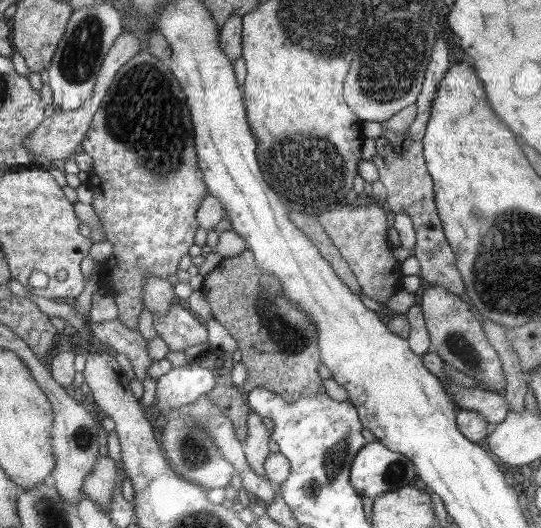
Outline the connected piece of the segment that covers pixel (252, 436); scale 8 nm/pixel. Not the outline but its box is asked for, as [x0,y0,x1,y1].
[243,411,271,475]

